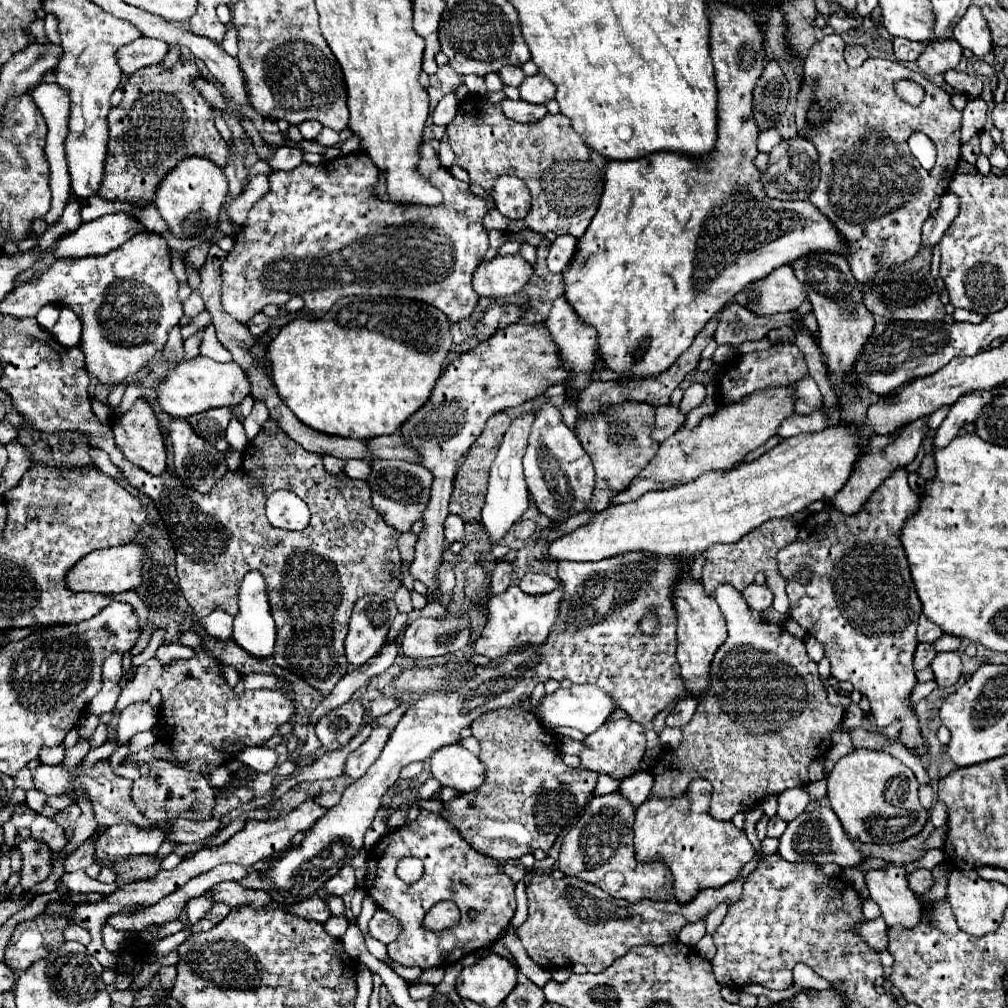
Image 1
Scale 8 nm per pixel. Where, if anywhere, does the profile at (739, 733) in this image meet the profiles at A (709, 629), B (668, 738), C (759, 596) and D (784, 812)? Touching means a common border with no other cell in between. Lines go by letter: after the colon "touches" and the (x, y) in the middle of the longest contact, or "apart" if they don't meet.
A: touches (718, 647)
B: touches (678, 743)
C: touches (745, 601)
D: touches (791, 788)

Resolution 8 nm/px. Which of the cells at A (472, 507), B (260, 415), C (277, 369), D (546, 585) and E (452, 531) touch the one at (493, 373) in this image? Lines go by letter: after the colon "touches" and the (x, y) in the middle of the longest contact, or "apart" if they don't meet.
A: touches (483, 428)
B: apart
C: touches (426, 399)
D: apart
E: touches (443, 531)

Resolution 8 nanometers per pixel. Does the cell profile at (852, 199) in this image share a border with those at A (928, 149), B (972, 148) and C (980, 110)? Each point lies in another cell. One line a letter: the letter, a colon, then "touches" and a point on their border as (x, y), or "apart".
A: touches (914, 155)
B: touches (960, 152)
C: touches (960, 128)

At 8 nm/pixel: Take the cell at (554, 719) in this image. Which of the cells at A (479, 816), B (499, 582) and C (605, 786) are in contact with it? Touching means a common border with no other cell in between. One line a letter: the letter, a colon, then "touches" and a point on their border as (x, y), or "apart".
A: touches (522, 710)
B: apart
C: apart

